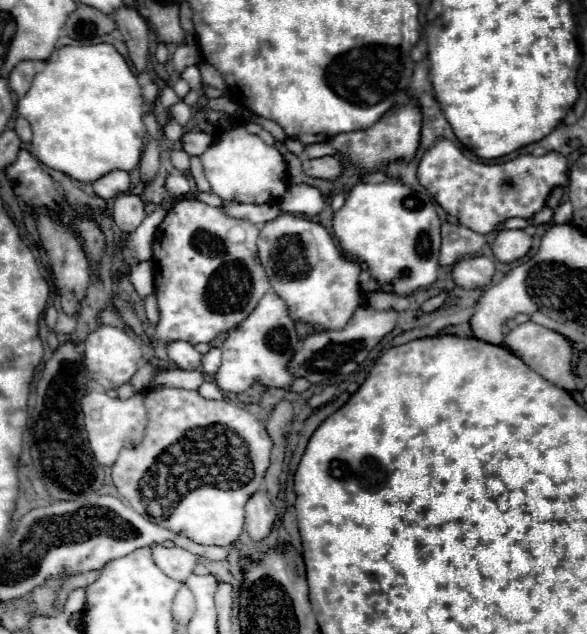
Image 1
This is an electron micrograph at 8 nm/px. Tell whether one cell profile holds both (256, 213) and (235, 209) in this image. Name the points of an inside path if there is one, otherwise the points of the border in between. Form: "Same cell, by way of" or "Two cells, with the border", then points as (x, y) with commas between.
Same cell, by way of (246, 209)

